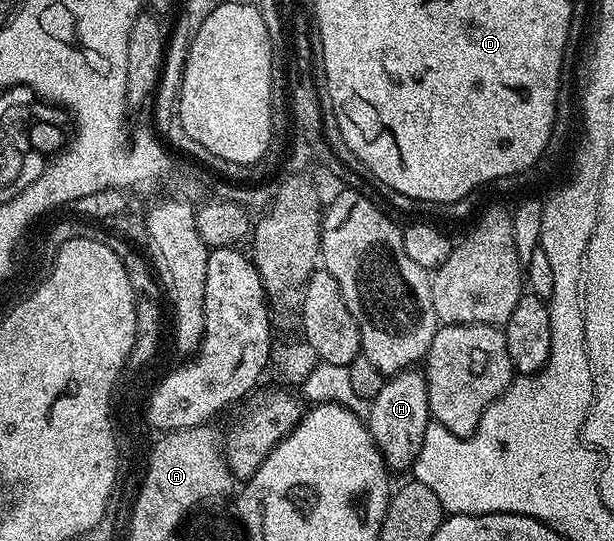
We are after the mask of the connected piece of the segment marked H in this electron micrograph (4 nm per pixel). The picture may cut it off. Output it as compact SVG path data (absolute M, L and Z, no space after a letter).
M410 369L388 376L368 407L367 426L386 467L393 473L408 472L419 457L419 449L423 449L423 437L431 422L424 370Z

